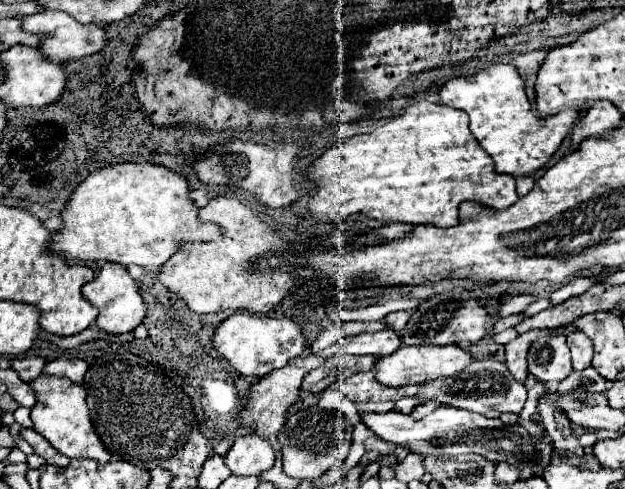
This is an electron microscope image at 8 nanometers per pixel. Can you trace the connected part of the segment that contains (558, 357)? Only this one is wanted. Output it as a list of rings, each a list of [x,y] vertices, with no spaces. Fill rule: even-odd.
[[[563,335],[539,337],[531,343],[529,373],[539,381],[563,381],[571,373],[571,355]]]

